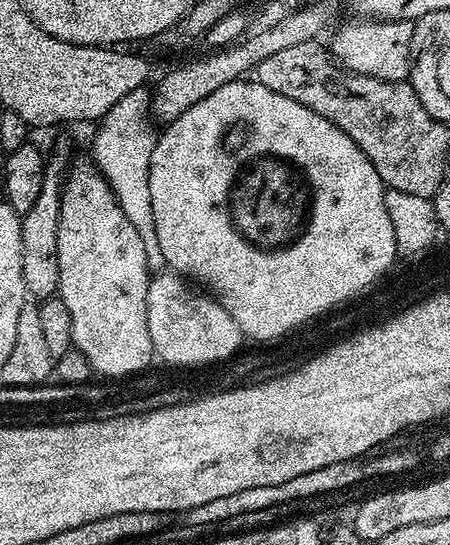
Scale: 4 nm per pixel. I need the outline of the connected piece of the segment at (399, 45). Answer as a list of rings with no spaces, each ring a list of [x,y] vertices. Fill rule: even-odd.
[[[361,17],[353,22],[357,23],[345,23],[332,32],[334,35],[331,54],[338,64],[346,71],[354,71],[383,81],[399,83],[408,80],[413,23],[407,19],[370,19],[368,17]]]

